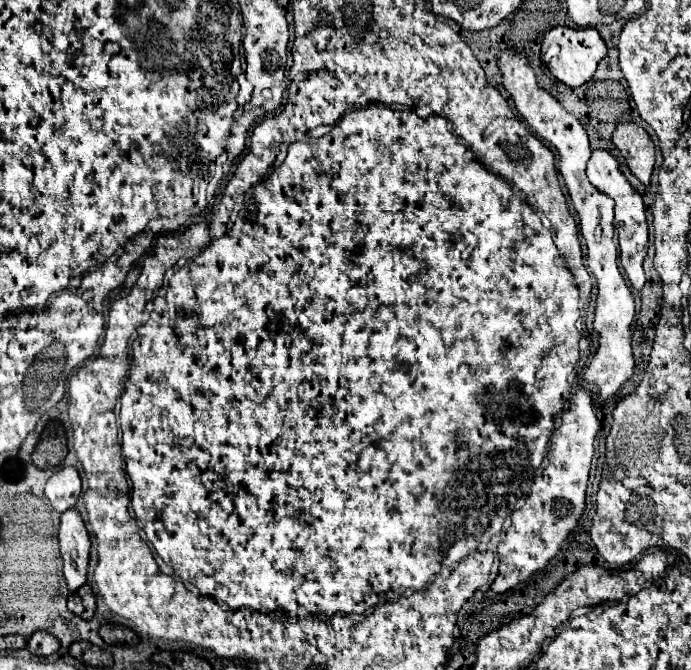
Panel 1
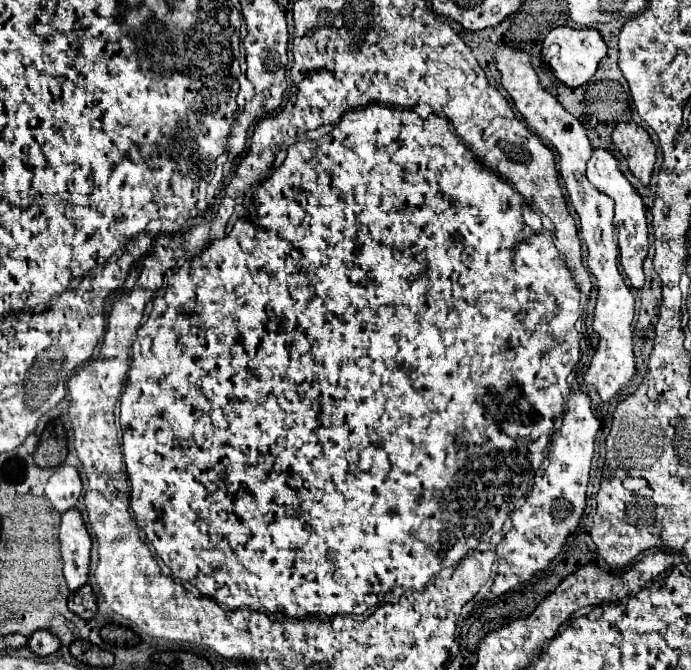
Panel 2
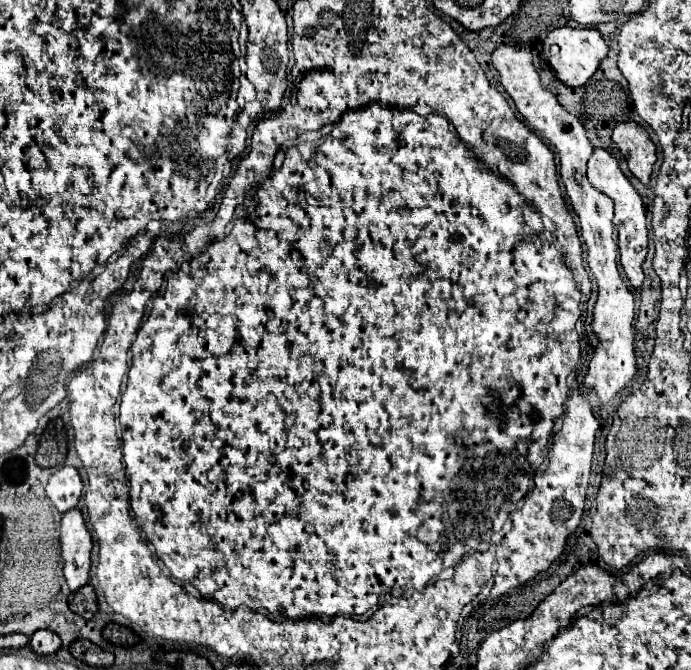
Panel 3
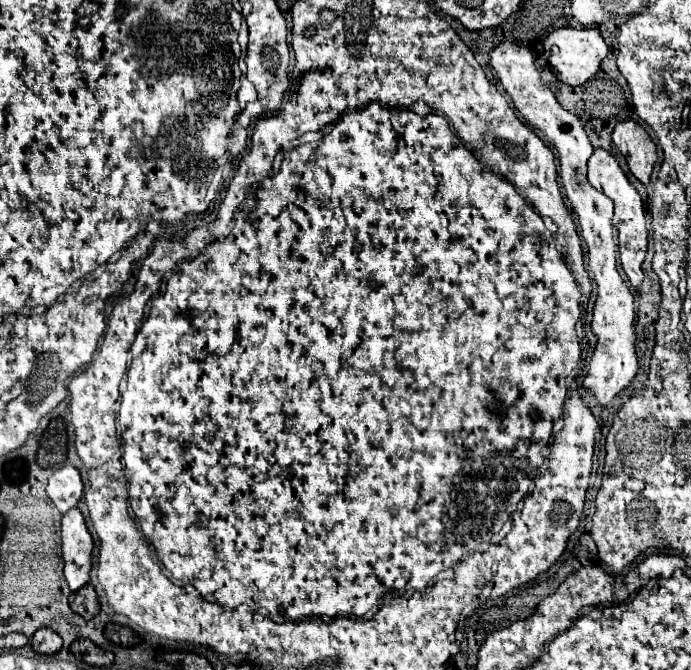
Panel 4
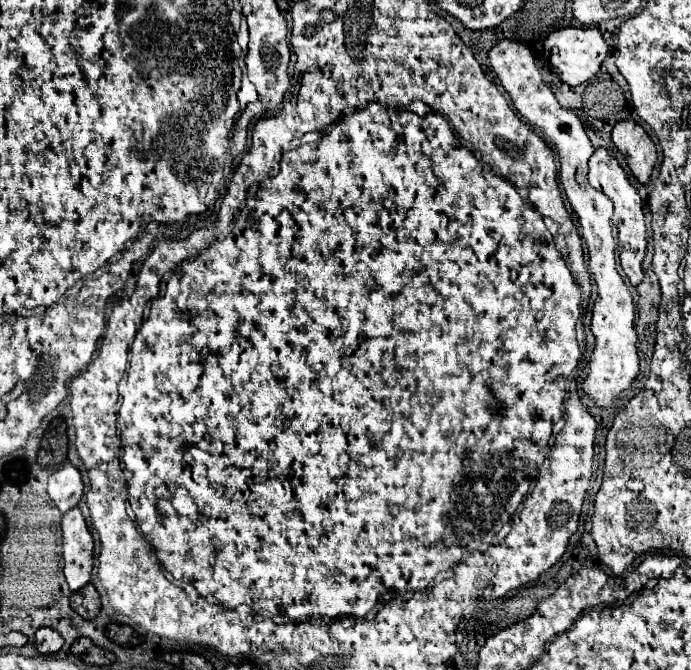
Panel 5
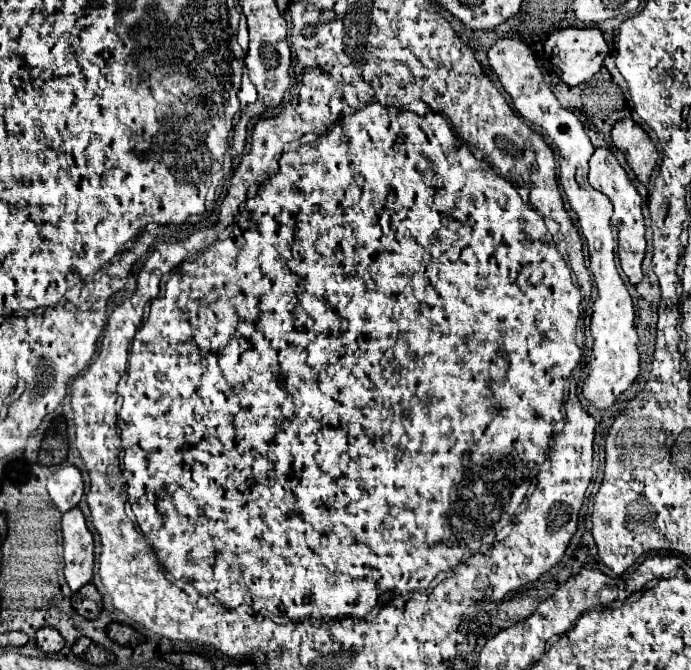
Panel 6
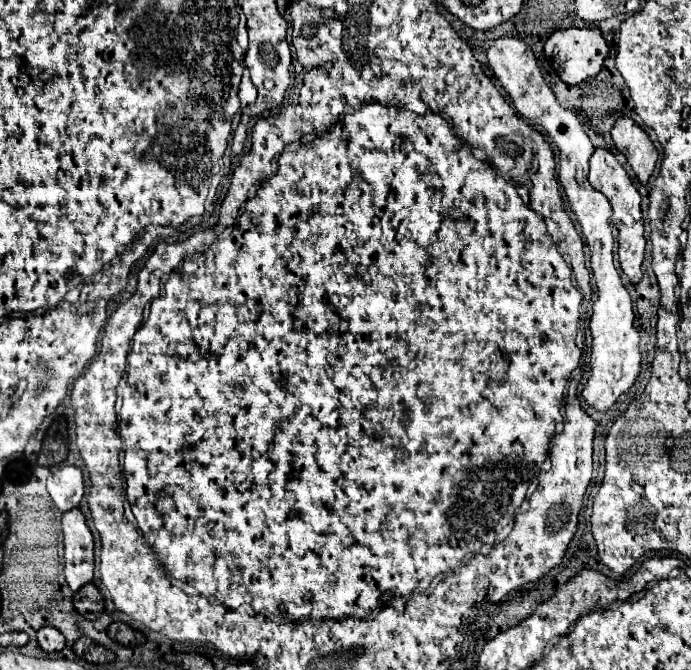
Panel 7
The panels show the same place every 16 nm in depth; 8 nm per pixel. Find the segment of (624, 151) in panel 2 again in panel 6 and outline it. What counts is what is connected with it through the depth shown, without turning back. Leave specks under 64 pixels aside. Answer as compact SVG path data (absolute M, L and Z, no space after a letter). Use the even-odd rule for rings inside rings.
M632 118L618 120L616 126L612 128L612 140L614 146L626 156L626 162L636 174L636 178L642 184L648 184L650 174L656 166L658 152L646 130Z

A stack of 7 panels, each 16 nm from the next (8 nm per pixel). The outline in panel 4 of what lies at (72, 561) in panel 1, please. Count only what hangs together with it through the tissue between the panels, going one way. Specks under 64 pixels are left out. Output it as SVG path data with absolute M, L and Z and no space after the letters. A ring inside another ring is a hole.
M78 508L62 516L62 558L64 576L72 592L88 584L92 568L92 536Z

